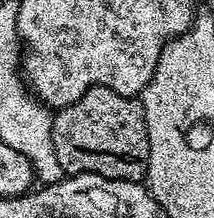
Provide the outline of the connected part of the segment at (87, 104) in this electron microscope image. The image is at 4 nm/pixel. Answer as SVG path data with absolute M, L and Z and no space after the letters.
M93 85L79 99L75 99L75 103L71 103L67 107L56 110L53 113L53 138L55 139L55 155L59 155L59 163L63 166L63 171L67 175L75 173L94 173L95 175L103 175L110 177L116 181L135 181L138 183L144 182L145 172L149 168L149 138L147 137L147 111L141 106L140 100L137 97L124 97L119 95L119 91L111 91L102 85Z

